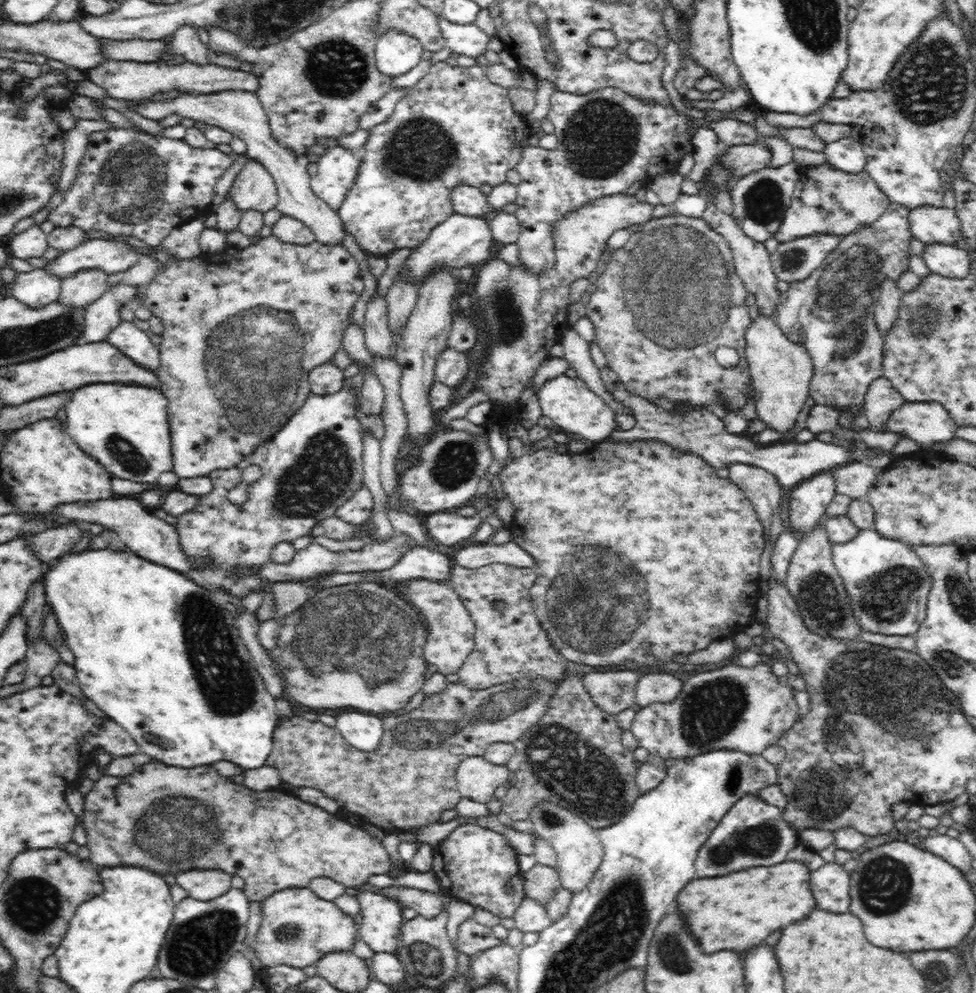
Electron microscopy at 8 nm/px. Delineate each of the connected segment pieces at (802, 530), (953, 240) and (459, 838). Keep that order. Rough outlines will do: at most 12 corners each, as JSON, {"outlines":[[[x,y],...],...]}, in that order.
{"outlines":[[[835,469],[790,492],[790,524],[812,531],[837,493]],[[922,205],[909,212],[909,229],[925,246],[959,246],[955,209]],[[463,824],[435,849],[451,897],[513,918],[526,897],[504,834]]]}

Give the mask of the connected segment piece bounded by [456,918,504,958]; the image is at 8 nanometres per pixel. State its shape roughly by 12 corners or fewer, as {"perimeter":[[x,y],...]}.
{"perimeter":[[472,918],[458,927],[456,950],[470,958],[502,943]]}

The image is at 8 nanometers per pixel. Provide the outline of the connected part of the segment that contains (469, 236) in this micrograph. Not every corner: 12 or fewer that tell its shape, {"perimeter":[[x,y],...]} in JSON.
{"perimeter":[[454,213],[406,258],[396,280],[420,286],[492,256],[488,218]]}

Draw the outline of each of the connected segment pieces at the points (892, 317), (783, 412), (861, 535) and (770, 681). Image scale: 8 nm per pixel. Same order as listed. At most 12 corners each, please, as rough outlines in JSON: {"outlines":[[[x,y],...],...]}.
{"outlines":[[[882,281],[874,318],[885,338],[896,324],[903,293]],[[772,318],[746,329],[757,418],[789,433],[810,392],[806,347]],[[831,545],[864,631],[918,632],[932,579],[912,545]],[[766,664],[700,672],[628,731],[658,758],[760,755],[800,717]]]}

